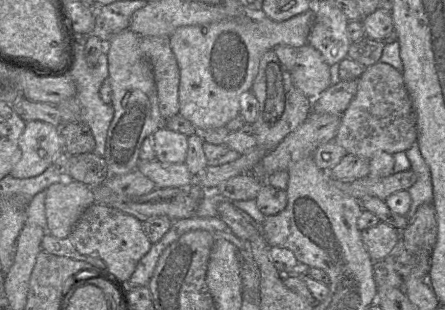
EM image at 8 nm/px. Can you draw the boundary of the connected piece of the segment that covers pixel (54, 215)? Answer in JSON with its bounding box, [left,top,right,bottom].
[45,179,95,238]

